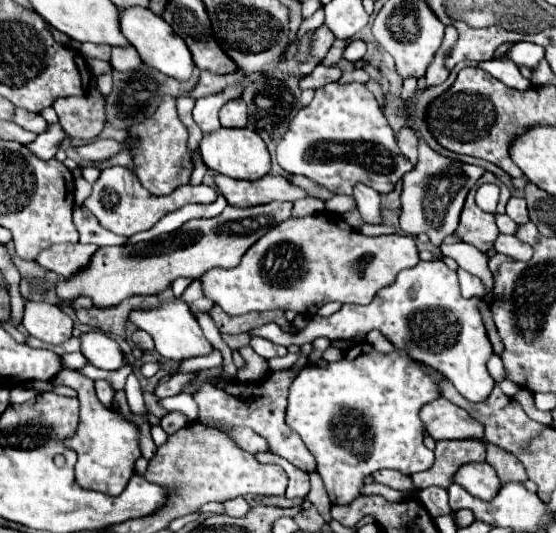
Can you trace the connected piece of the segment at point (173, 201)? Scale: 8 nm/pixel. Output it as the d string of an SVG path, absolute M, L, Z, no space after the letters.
M106 167L102 169L98 181L94 183L94 191L92 195L84 201L84 207L90 209L96 219L100 221L100 225L104 229L110 229L116 235L124 235L124 237L132 237L134 233L140 231L148 231L152 229L164 215L168 215L170 211L176 211L182 205L188 203L212 203L218 197L218 189L210 185L182 185L177 187L170 195L154 196L148 193L138 177L134 175L132 169L128 167Z

